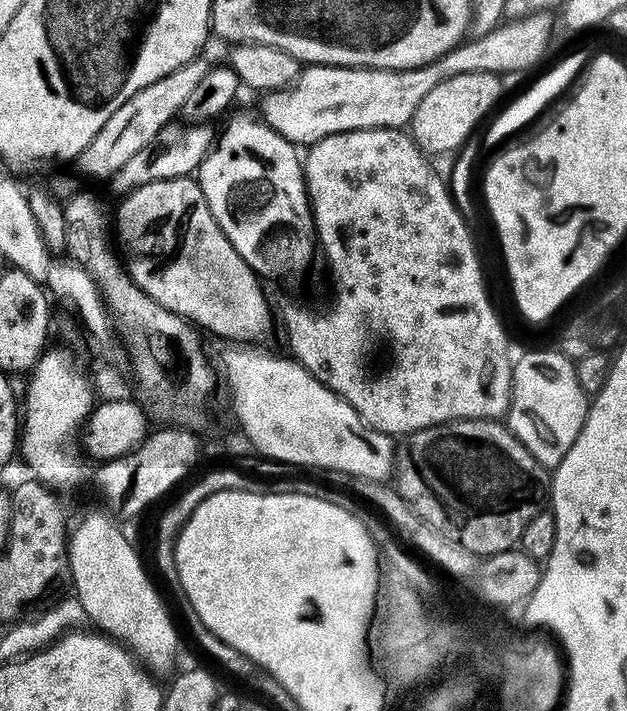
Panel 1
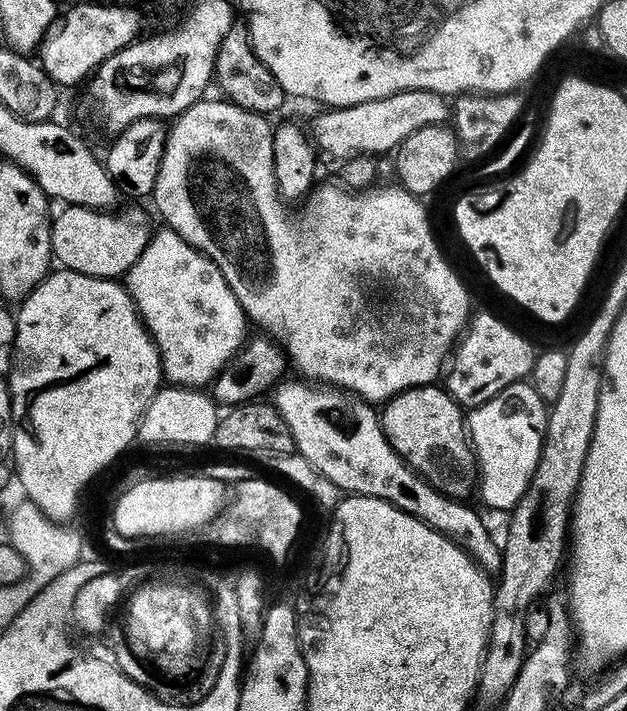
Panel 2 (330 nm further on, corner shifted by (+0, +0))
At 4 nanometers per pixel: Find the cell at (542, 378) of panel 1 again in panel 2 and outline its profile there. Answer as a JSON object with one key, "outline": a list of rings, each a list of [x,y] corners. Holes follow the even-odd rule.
{"outline":[[[519,382],[502,389],[466,416],[466,436],[478,469],[478,492],[488,508],[512,510],[530,486],[538,466],[547,430],[549,409],[531,383]]]}

